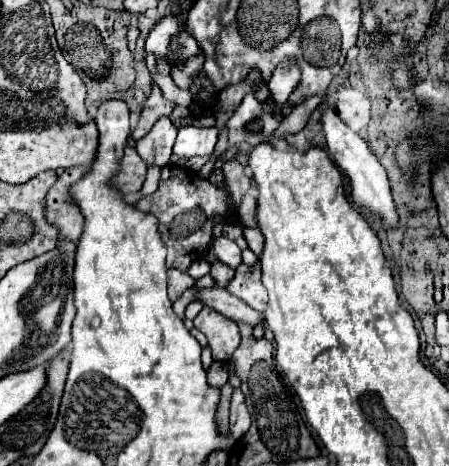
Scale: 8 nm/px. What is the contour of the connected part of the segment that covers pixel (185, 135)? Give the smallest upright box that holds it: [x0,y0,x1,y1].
[172,126,218,164]

